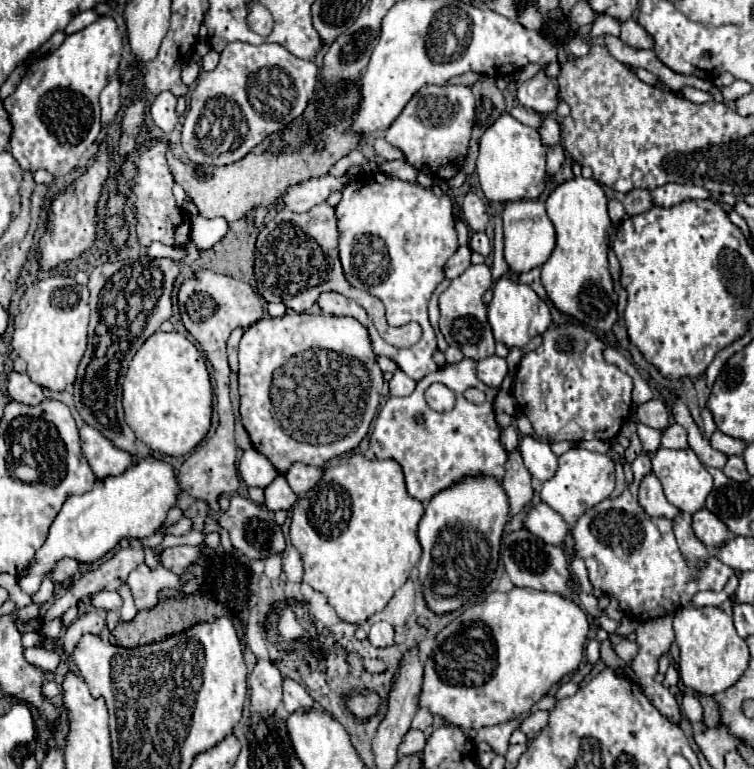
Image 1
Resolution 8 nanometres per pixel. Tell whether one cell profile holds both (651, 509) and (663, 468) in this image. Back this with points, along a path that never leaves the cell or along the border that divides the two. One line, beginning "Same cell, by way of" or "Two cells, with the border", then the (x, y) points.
Two cells, with the border (651, 472), (654, 472), (654, 475), (662, 483), (667, 500), (672, 505), (675, 505), (679, 511)

